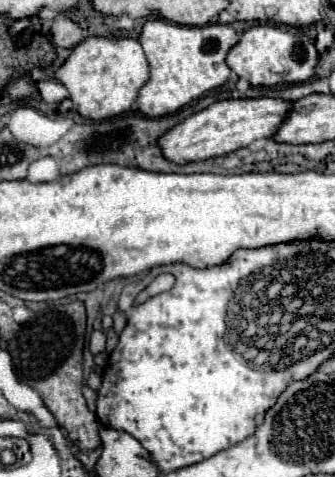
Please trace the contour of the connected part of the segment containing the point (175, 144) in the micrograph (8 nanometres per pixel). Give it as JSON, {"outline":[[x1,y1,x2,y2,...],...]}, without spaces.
{"outline":[[231,99,231,101,217,101,209,105,207,109,189,115,185,121,177,123,173,129,167,131,167,135,159,137,159,149,163,151,163,157,173,163,193,163,193,161,207,161,221,155,227,155,231,151,237,151,241,147,247,147,255,139,271,137,283,117,289,113,291,103,283,99]]}

